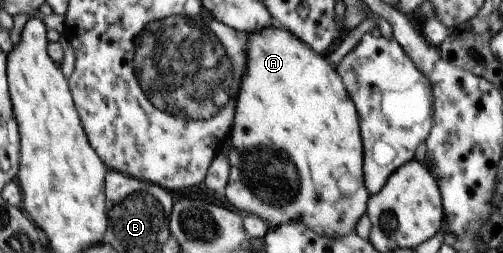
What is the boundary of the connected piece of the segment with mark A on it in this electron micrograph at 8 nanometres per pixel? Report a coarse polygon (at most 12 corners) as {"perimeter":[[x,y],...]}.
{"perimeter":[[287,29],[247,34],[225,198],[353,233],[357,111]]}

